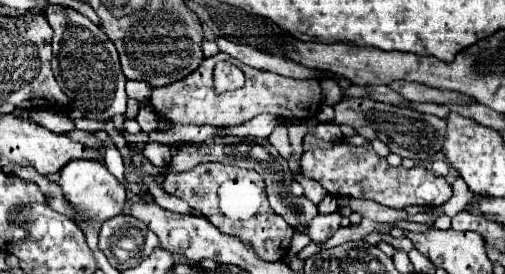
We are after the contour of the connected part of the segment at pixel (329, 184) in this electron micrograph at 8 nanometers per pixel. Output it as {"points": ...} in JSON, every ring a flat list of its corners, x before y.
{"points":[[335,142,329,148,311,148,301,156,301,172,307,178,317,180,331,196,353,196,379,202,389,208,405,208,405,206,437,206,443,204,451,196,451,184,443,176,435,176,433,172,415,166,389,166,386,158,371,152,371,146,349,146,345,142]]}

